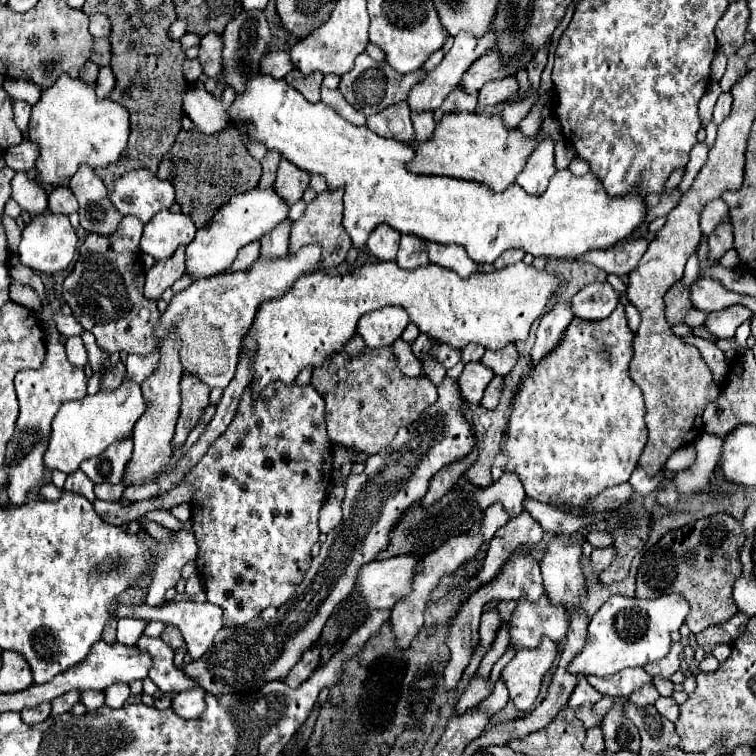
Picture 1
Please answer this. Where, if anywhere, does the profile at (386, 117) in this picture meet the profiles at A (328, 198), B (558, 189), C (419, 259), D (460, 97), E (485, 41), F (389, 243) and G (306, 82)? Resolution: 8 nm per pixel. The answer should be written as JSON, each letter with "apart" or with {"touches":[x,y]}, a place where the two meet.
{"A":"apart","B":{"touches":[386,136]},"C":"apart","D":"apart","E":{"touches":[408,106]},"F":"apart","G":"apart"}

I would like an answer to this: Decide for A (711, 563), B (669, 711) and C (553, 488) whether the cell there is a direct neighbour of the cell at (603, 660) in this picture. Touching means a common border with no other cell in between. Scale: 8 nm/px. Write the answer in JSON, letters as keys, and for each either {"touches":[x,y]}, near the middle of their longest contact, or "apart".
{"A":{"touches":[667,594]},"B":"apart","C":"apart"}

